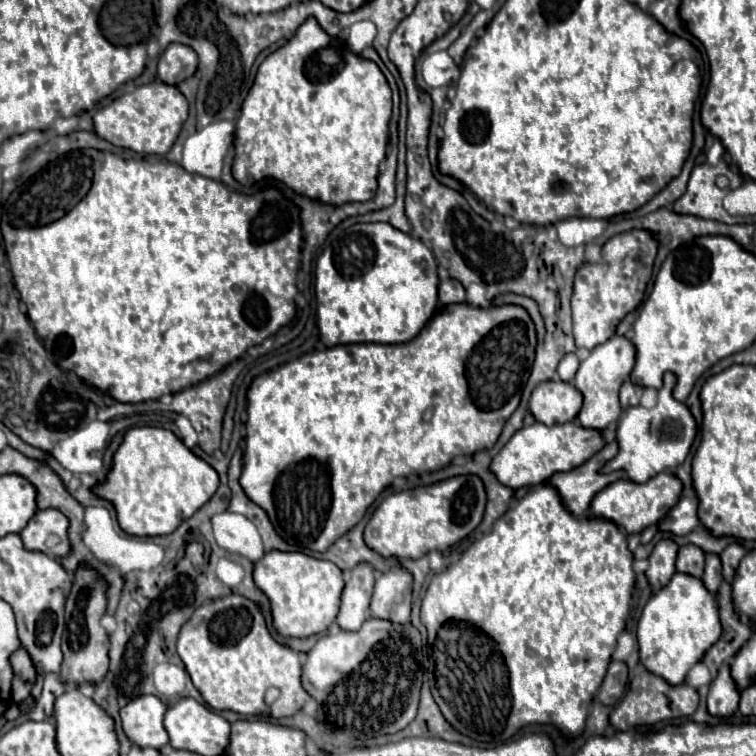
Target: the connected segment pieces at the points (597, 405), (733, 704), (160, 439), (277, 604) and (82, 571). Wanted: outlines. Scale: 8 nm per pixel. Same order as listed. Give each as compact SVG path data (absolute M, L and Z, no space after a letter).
M613 335L605 343L597 345L595 349L591 349L589 357L579 363L573 385L583 393L583 409L577 415L577 421L583 427L593 427L603 431L607 425L619 419L621 413L619 387L623 385L625 379L629 379L633 365L635 365L635 347L627 337L621 335Z
M723 663L719 667L717 677L711 681L711 689L707 695L707 707L711 715L717 717L729 717L739 707L739 691L737 683L731 677L729 663Z
M135 427L125 433L121 447L113 457L113 469L107 481L97 485L99 497L115 505L119 525L135 537L155 537L173 533L201 505L205 505L219 487L217 471L197 457L185 443L161 427Z
M269 551L253 571L255 585L271 599L275 629L285 637L309 637L327 631L337 617L341 591L345 587L341 569L331 561L321 561L299 551Z
M79 565L75 571L75 581L71 587L71 593L67 597L65 605L65 621L67 631L63 635L63 665L61 665L61 677L65 683L83 683L93 681L99 683L107 669L109 669L109 633L101 625L101 617L105 615L107 607L107 581L97 569L91 569L87 565Z

